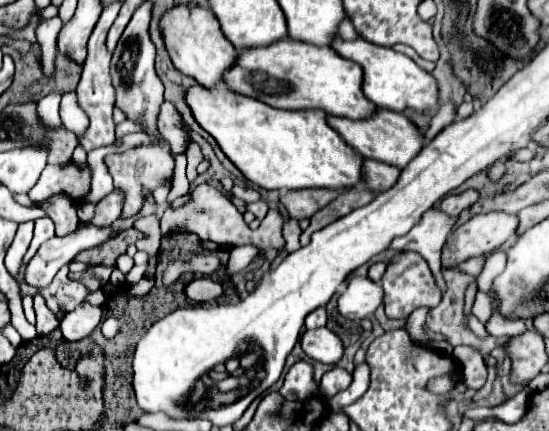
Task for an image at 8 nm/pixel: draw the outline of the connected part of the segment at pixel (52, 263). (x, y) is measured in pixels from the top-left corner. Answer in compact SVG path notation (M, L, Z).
M77 227L75 233L67 237L53 237L45 241L35 257L23 271L23 281L33 283L35 287L45 287L37 283L51 283L57 271L75 259L77 253L97 247L109 239L109 227Z

